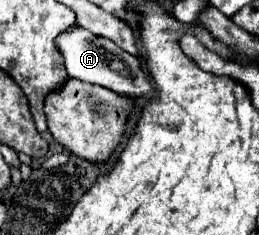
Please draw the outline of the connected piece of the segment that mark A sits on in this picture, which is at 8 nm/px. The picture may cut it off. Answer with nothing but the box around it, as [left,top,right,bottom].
[56,26,152,96]

